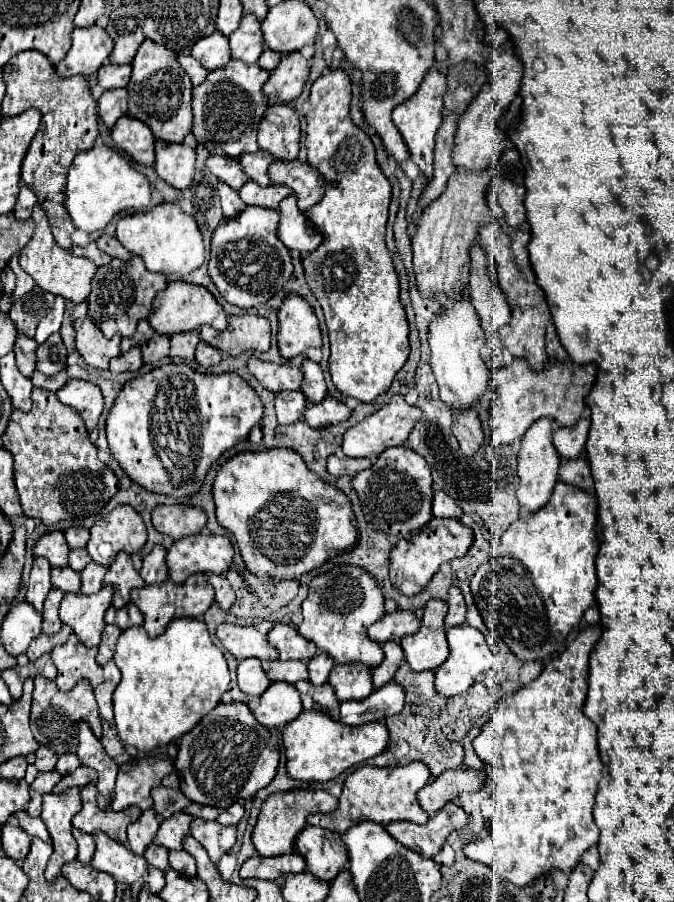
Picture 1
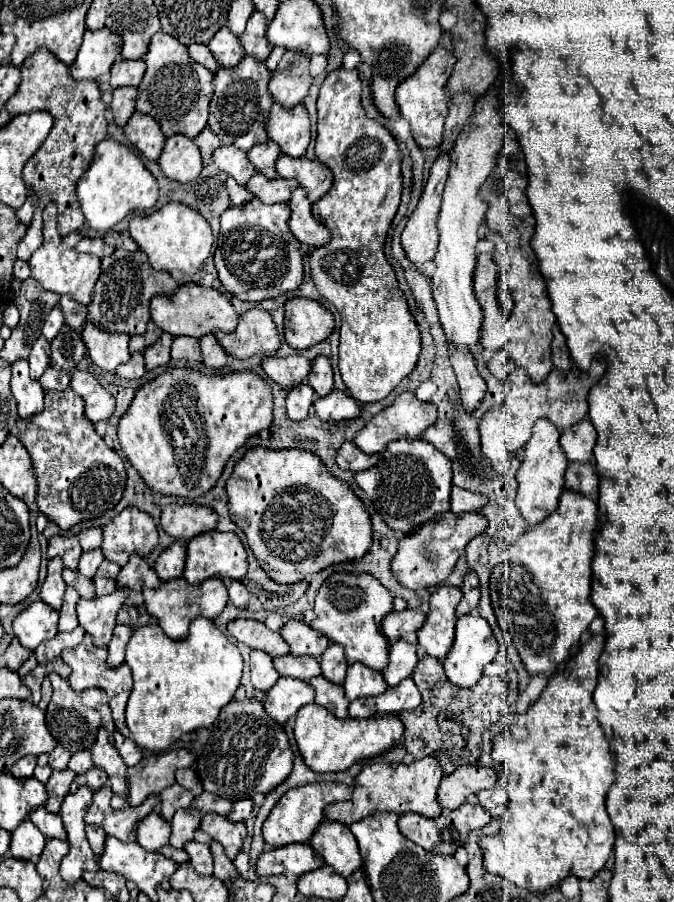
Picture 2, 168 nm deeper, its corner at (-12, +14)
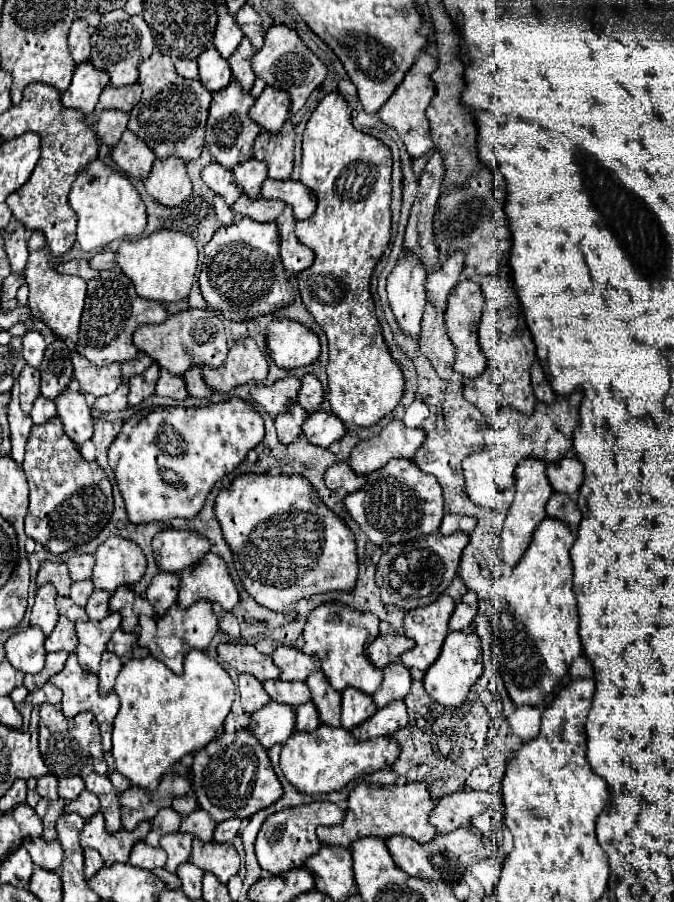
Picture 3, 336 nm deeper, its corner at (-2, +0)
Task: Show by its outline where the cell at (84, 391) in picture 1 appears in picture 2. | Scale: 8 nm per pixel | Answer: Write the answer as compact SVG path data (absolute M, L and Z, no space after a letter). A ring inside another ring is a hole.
M76 370L72 374L72 382L70 382L70 388L74 392L78 392L84 402L86 402L86 416L90 422L100 422L100 420L108 420L114 412L114 396L98 384L98 380L94 378L92 372L88 370Z

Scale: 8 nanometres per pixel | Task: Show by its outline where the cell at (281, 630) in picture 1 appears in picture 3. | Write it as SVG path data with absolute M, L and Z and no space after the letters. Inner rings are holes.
M280 646L274 650L274 664L280 668L280 680L284 682L304 682L308 674L320 670L320 662L314 656L308 656L296 648Z

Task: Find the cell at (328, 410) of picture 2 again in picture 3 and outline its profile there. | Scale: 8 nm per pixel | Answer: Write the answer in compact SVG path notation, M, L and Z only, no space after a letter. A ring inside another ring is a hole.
M316 410L314 414L308 416L302 430L310 444L322 446L322 448L328 448L330 444L338 442L346 434L344 424L334 414L326 414L320 410Z

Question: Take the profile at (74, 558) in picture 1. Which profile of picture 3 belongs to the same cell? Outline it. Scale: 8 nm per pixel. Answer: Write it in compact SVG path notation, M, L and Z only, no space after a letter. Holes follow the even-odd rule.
M90 580L74 582L74 584L72 584L72 594L70 594L70 598L72 598L72 602L74 602L74 604L78 604L78 606L82 606L82 608L84 608L92 592L94 592L94 586L92 586L92 582L90 582Z

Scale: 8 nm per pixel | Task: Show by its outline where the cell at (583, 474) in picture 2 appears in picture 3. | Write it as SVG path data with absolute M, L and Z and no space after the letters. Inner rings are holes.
M556 492L550 496L550 500L546 504L546 516L554 518L554 520L568 522L568 526L572 530L578 530L578 524L582 518L582 514L572 498L566 494L556 494Z

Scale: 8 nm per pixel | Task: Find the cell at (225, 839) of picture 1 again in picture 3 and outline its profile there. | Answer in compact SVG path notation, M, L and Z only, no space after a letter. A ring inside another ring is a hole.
M194 838L190 862L202 868L204 872L216 874L222 884L226 884L240 870L240 856L232 844L202 842L198 838Z

